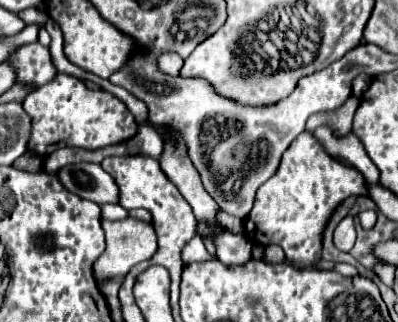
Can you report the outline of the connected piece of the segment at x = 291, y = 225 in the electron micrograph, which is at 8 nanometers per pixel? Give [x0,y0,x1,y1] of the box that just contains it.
[244,130,368,270]

